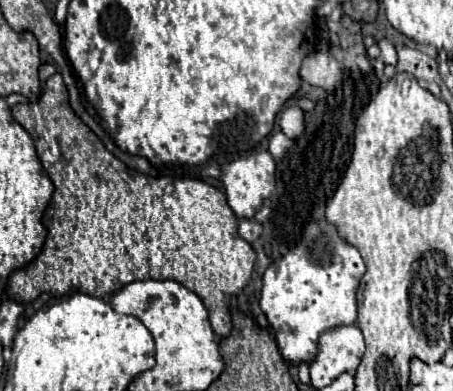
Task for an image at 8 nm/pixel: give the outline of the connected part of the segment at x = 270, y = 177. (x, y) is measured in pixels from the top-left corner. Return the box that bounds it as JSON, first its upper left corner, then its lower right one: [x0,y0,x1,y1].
[222,151,276,219]

